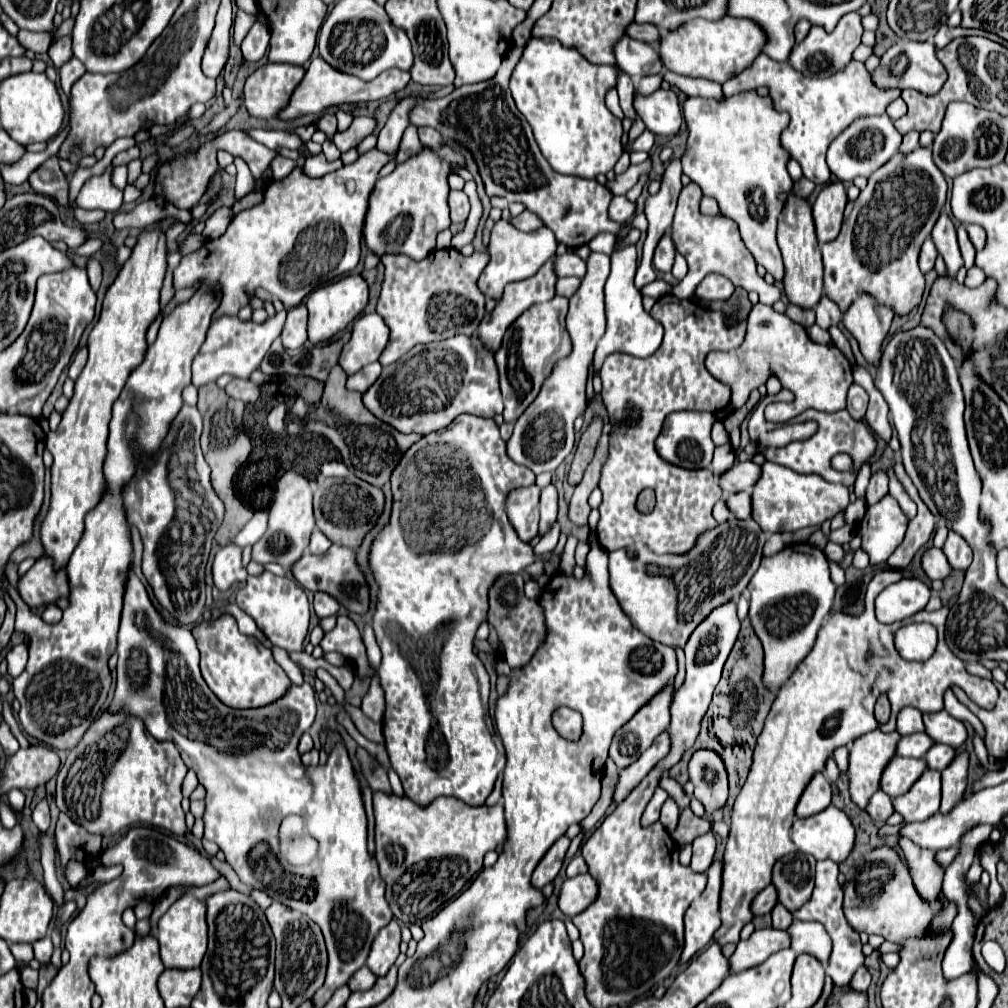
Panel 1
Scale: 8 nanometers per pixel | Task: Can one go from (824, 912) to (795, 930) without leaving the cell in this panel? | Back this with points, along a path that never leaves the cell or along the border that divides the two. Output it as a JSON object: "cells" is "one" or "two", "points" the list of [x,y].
{"cells":"two","points":[[793,918],[807,922],[819,921],[824,924],[833,943],[831,959],[828,961],[828,966],[825,966]]}

